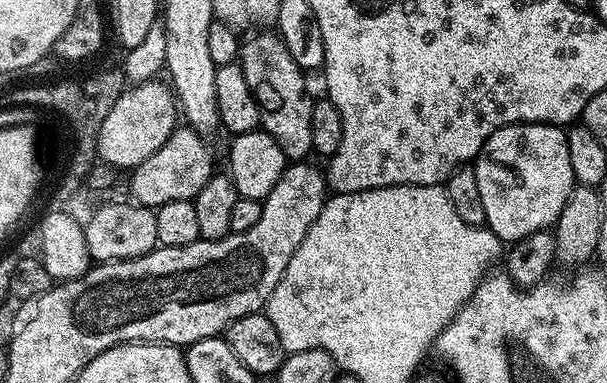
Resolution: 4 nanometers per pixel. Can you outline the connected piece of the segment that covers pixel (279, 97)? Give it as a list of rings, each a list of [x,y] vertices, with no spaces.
[[[278,35],[252,36],[255,36],[252,40],[242,41],[237,63],[243,68],[249,90],[255,92],[262,131],[268,132],[277,142],[277,146],[281,146],[288,161],[306,161],[312,155],[313,134],[309,131],[309,114],[313,100],[312,97],[307,97],[307,84],[303,81],[304,69],[299,68],[293,58],[289,58],[289,50],[285,50]]]

